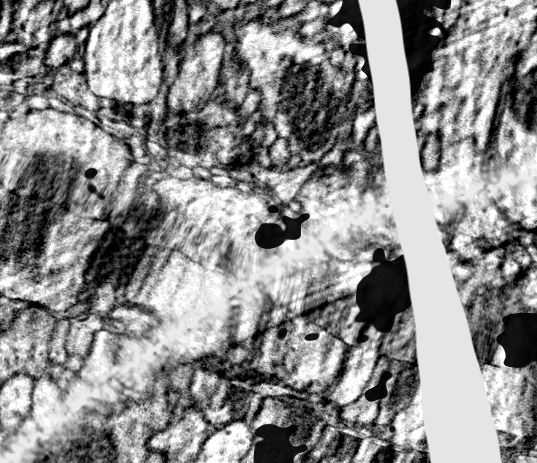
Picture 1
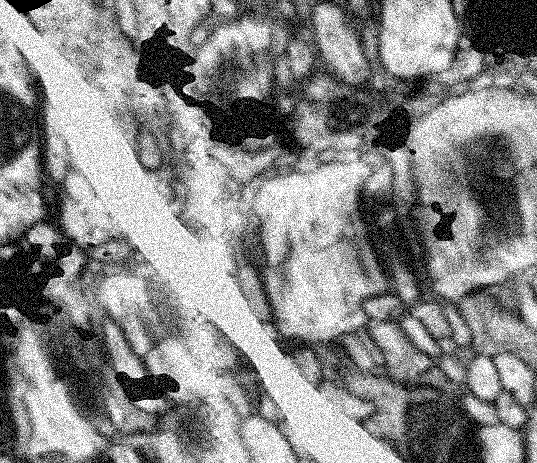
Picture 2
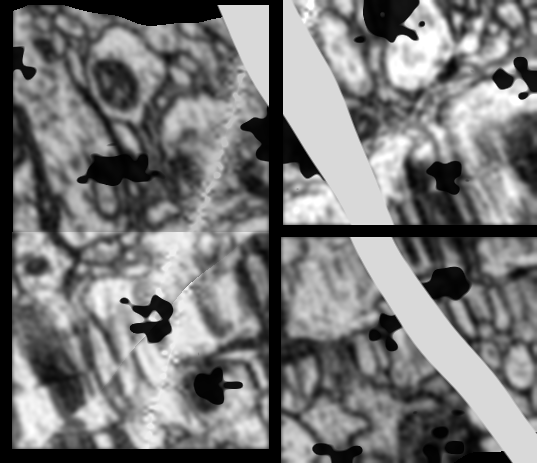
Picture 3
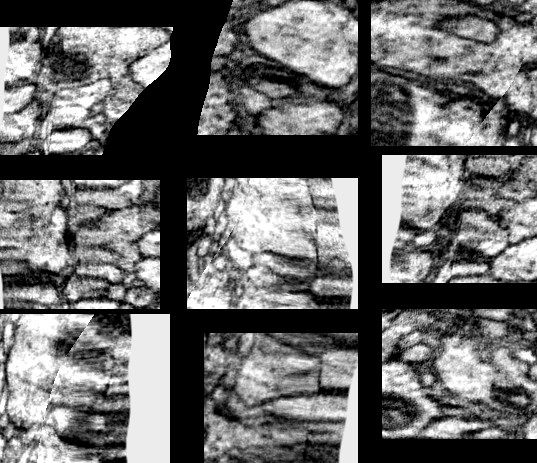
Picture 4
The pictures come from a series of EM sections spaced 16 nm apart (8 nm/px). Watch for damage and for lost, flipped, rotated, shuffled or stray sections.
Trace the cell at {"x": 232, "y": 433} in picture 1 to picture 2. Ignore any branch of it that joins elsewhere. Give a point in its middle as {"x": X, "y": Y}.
{"x": 270, "y": 448}

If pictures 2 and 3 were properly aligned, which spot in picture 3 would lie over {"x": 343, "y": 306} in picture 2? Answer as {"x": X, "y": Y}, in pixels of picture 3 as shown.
{"x": 358, "y": 304}

